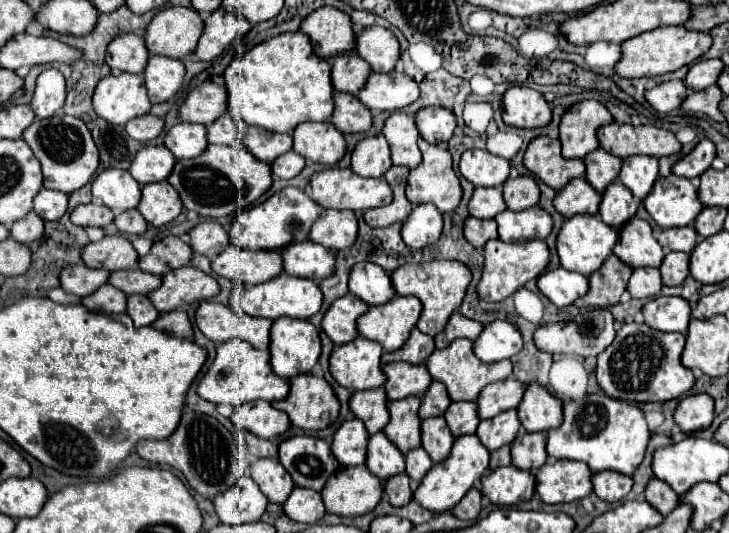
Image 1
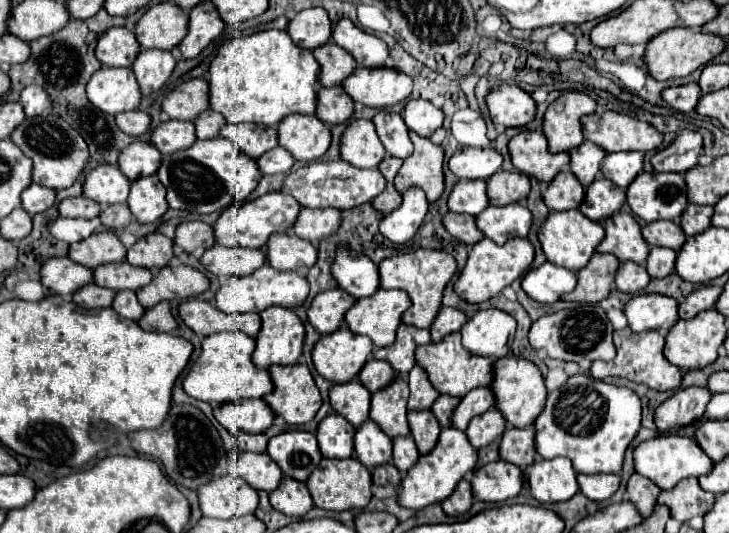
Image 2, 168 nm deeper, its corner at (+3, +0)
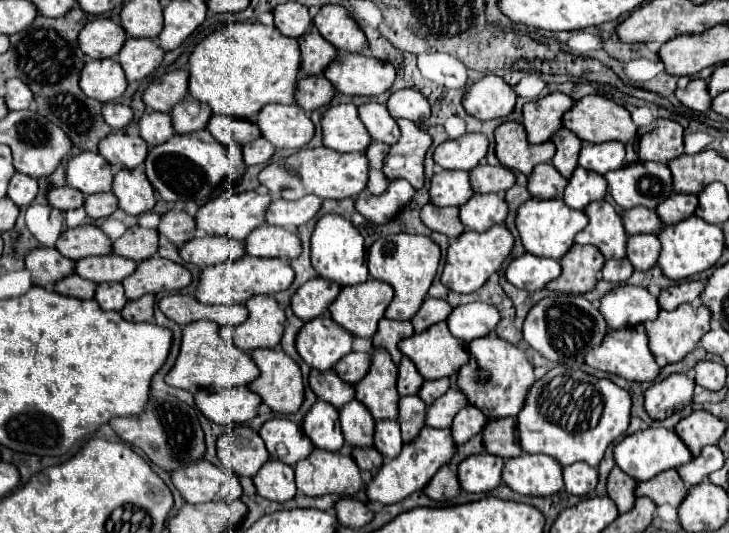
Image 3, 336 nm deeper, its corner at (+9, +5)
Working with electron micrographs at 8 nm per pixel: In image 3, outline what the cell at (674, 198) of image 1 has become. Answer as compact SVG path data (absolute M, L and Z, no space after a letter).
M632 163L632 165L626 165L622 169L610 171L604 177L608 181L610 195L624 209L638 207L638 205L648 207L648 209L656 209L662 199L668 199L674 193L670 169L668 169L668 165L662 165L662 163Z

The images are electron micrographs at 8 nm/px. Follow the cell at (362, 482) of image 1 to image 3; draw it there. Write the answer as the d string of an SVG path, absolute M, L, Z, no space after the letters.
M314 449L310 457L296 463L294 471L298 491L308 497L320 497L330 493L352 497L360 489L364 489L360 469L354 463L354 457L346 453Z

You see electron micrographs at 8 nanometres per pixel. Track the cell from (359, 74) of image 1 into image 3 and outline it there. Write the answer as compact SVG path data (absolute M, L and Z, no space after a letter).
M310 29L302 41L300 41L300 51L302 51L302 73L304 75L322 75L326 67L334 61L338 55L336 47L332 47L326 39L316 29Z

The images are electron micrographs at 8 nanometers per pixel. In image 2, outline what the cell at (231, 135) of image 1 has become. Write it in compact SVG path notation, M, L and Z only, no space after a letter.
M204 110L196 116L194 120L194 128L196 128L196 138L204 140L204 138L216 138L218 136L218 130L222 128L224 124L224 116L220 116L218 112L214 110Z

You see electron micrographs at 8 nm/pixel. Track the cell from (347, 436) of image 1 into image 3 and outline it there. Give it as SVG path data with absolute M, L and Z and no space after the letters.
M316 401L312 405L302 421L302 429L318 449L340 451L344 445L338 411L326 401Z

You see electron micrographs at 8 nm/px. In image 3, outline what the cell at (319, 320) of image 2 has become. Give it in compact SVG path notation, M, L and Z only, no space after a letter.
M316 277L306 281L300 287L300 291L292 295L290 307L296 317L300 317L302 321L310 321L318 315L326 315L328 307L338 297L338 293L340 293L340 285L326 281L322 277Z

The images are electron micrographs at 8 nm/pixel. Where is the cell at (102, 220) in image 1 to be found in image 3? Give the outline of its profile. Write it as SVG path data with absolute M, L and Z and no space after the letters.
M56 187L50 189L48 193L48 203L60 211L68 211L68 209L78 209L84 205L84 195L74 189L74 187Z

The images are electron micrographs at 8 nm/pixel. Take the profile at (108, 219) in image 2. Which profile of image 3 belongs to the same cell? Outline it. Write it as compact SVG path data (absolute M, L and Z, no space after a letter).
M96 193L96 195L88 195L84 209L88 213L88 217L92 219L104 219L110 217L116 209L118 209L118 199L114 193Z

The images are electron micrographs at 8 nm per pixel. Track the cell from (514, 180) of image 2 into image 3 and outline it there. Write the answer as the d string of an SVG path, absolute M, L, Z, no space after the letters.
M478 165L470 171L470 185L474 193L504 193L516 183L514 173L508 167Z

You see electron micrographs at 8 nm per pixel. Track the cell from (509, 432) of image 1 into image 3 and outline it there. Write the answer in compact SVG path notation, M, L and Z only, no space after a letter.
M468 405L464 407L456 417L454 423L450 427L454 441L458 445L464 445L466 441L470 441L474 435L482 433L482 427L486 425L486 415L482 411L478 411L478 407Z

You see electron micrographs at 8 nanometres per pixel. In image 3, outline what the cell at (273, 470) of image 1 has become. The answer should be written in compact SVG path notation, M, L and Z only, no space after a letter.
M240 425L234 431L222 435L216 447L220 461L238 477L254 477L268 461L268 451L260 435L246 425Z

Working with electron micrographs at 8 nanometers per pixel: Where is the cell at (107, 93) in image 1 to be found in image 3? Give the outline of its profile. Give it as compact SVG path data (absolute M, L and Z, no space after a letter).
M98 59L84 65L80 73L80 89L100 103L116 101L124 95L128 87L126 75L118 61L114 59Z

